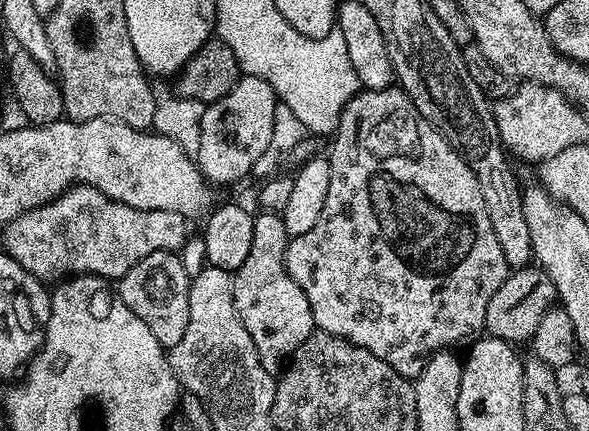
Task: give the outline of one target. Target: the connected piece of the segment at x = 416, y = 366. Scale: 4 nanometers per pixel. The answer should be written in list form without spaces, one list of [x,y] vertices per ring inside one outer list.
[[[399,86],[358,91],[341,112],[341,120],[337,124],[337,131],[332,133],[331,140],[333,149],[328,149],[327,152],[331,166],[327,202],[323,202],[323,214],[319,214],[319,222],[315,222],[313,229],[307,230],[307,234],[299,234],[290,239],[285,251],[287,274],[291,274],[291,278],[299,282],[299,290],[307,294],[314,325],[320,331],[329,332],[332,336],[344,336],[355,346],[371,350],[375,358],[383,358],[383,362],[387,362],[391,370],[416,378],[427,361],[437,352],[452,349],[457,346],[453,344],[459,343],[460,340],[472,341],[484,329],[487,302],[510,276],[509,263],[507,258],[503,258],[503,250],[499,247],[499,238],[495,238],[495,230],[491,230],[491,218],[487,218],[483,190],[479,190],[479,182],[467,166],[467,162],[463,162],[461,155],[433,129],[427,118],[423,118],[423,114],[415,110],[411,98]]]

